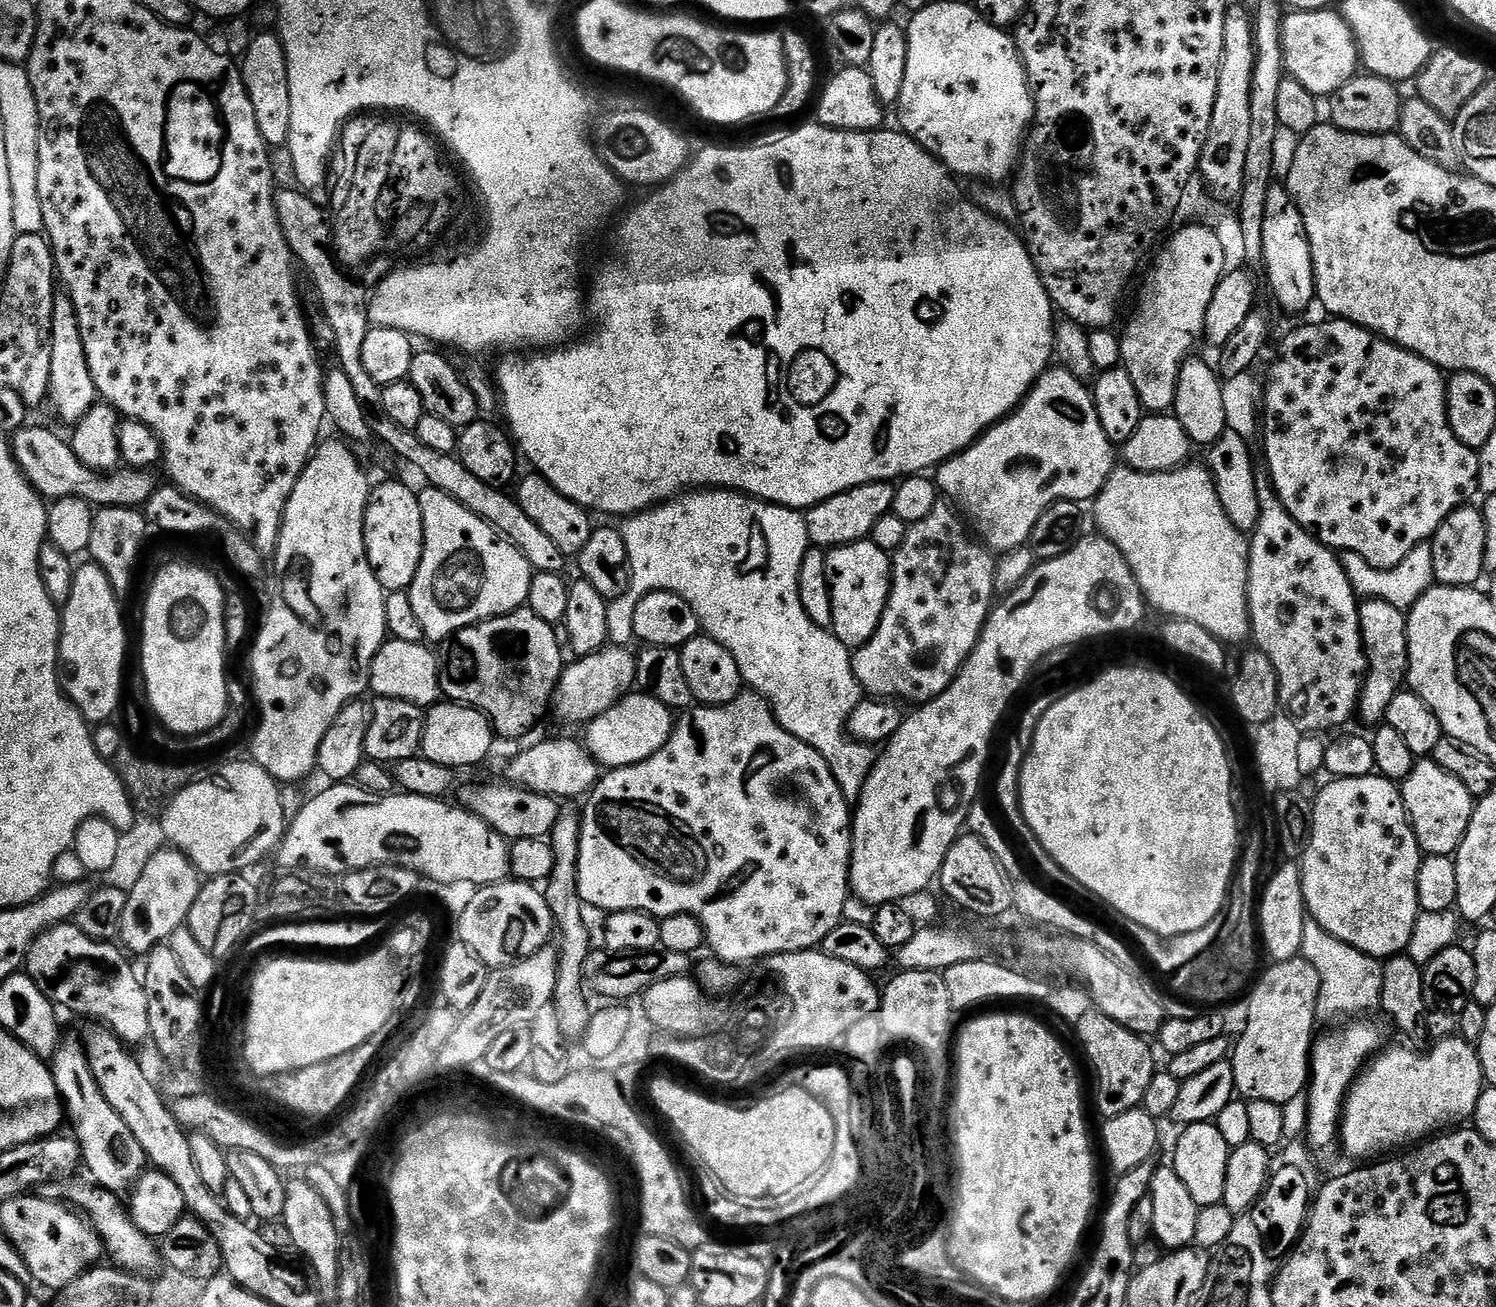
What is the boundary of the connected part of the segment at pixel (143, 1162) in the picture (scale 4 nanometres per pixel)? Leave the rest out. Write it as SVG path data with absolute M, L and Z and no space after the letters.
M65 1037L51 1058L50 1067L67 1121L70 1124L72 1122L73 1135L80 1143L83 1165L91 1174L89 1177L110 1192L122 1194L129 1191L147 1169L147 1156L131 1133L130 1126L126 1125L102 1094L102 1088L90 1069L83 1041L79 1037Z

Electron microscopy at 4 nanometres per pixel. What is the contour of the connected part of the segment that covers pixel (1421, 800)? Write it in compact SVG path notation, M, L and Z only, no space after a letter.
M1431 758L1417 759L1414 770L1402 781L1404 808L1412 821L1421 853L1429 856L1455 857L1458 846L1470 826L1474 798L1454 774L1442 770Z

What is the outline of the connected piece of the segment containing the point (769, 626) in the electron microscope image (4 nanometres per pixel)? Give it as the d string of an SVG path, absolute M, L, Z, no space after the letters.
M705 488L703 490L689 490L679 496L672 497L667 502L661 502L655 508L647 508L644 512L638 512L635 516L629 516L623 521L622 531L626 542L626 554L628 555L628 590L617 600L611 601L608 606L608 639L613 645L620 646L625 643L624 636L633 635L632 623L634 622L635 607L638 606L641 597L651 592L673 592L686 600L690 609L694 610L700 623L703 635L708 636L714 642L727 650L734 658L736 668L740 672L740 679L748 684L755 695L763 698L777 722L794 738L806 742L830 766L838 786L849 798L859 797L862 786L870 774L872 765L876 763L877 753L873 745L863 744L848 733L848 715L856 708L861 700L862 689L856 682L856 676L852 672L852 652L835 636L831 630L810 622L806 610L802 610L802 598L798 598L798 570L802 566L802 558L808 553L810 541L808 527L804 516L797 509L784 508L780 504L769 504L766 500L757 500L755 496L745 496L743 492L733 492L727 488Z

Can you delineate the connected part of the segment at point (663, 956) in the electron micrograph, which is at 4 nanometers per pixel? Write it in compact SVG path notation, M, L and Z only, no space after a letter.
M592 950L586 958L584 979L587 987L598 995L605 996L608 1002L627 1002L632 997L639 997L654 982L666 982L666 978L686 976L693 971L694 960L686 954L674 954L674 950L655 952L621 952Z

